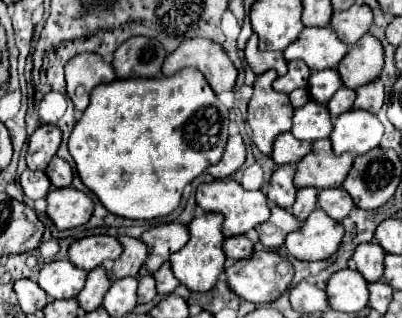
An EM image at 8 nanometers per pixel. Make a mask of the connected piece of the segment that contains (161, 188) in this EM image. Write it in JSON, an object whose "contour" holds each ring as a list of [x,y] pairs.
{"contour":[[[183,68],[181,72],[173,74],[173,76],[157,76],[157,78],[129,78],[129,80],[115,80],[109,84],[103,84],[99,88],[95,88],[91,92],[91,104],[87,106],[87,110],[83,112],[83,116],[77,120],[71,136],[69,136],[69,154],[75,160],[77,172],[81,182],[97,194],[97,198],[101,200],[101,204],[115,216],[123,216],[123,218],[133,218],[133,220],[151,220],[151,218],[159,218],[159,216],[167,216],[171,214],[181,200],[181,192],[183,188],[197,178],[205,168],[209,168],[211,164],[219,162],[219,158],[223,156],[229,132],[229,110],[217,100],[215,92],[211,90],[211,86],[207,84],[207,80],[203,78],[203,74],[195,68]]]}

